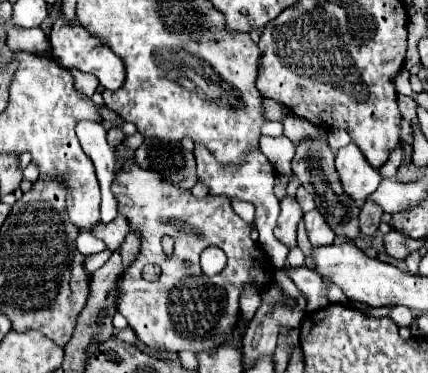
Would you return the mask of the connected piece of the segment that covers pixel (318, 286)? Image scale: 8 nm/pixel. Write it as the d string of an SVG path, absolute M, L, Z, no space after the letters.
M305 266L299 268L285 268L287 276L295 282L295 286L307 296L307 312L315 312L329 304L327 300L327 286L321 276Z

